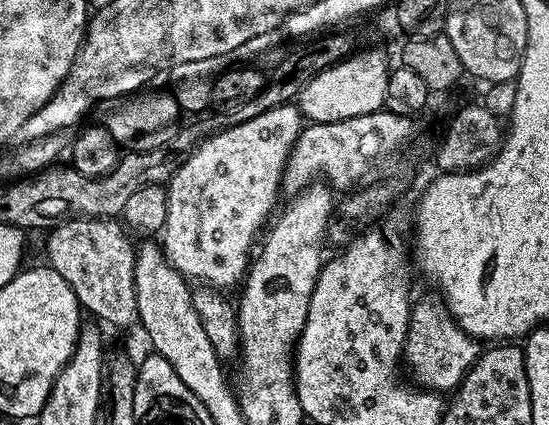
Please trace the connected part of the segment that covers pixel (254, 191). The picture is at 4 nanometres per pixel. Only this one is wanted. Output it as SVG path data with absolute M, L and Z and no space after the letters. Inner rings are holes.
M293 103L273 108L260 114L260 118L240 122L240 126L225 128L223 132L208 137L186 159L184 166L176 170L174 177L165 185L168 218L160 233L160 243L167 262L181 276L219 290L227 290L226 288L232 287L233 284L238 286L243 283L252 260L252 249L260 233L267 227L275 211L274 203L282 192L282 175L286 169L286 159L290 156L292 146L297 142L303 127L304 117Z

